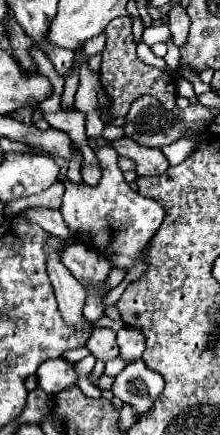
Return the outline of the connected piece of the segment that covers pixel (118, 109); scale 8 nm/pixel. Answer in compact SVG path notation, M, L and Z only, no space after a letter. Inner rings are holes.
M123 16L123 18L111 20L111 24L107 24L107 28L105 28L105 36L107 36L107 44L105 44L105 50L101 52L103 60L101 60L99 78L101 78L101 86L107 94L107 98L111 102L109 114L111 116L125 116L129 112L129 106L133 104L133 100L139 98L141 94L151 94L165 108L173 108L173 104L175 104L175 80L171 78L171 74L157 70L153 66L147 66L137 58L135 42L131 36L131 18Z

